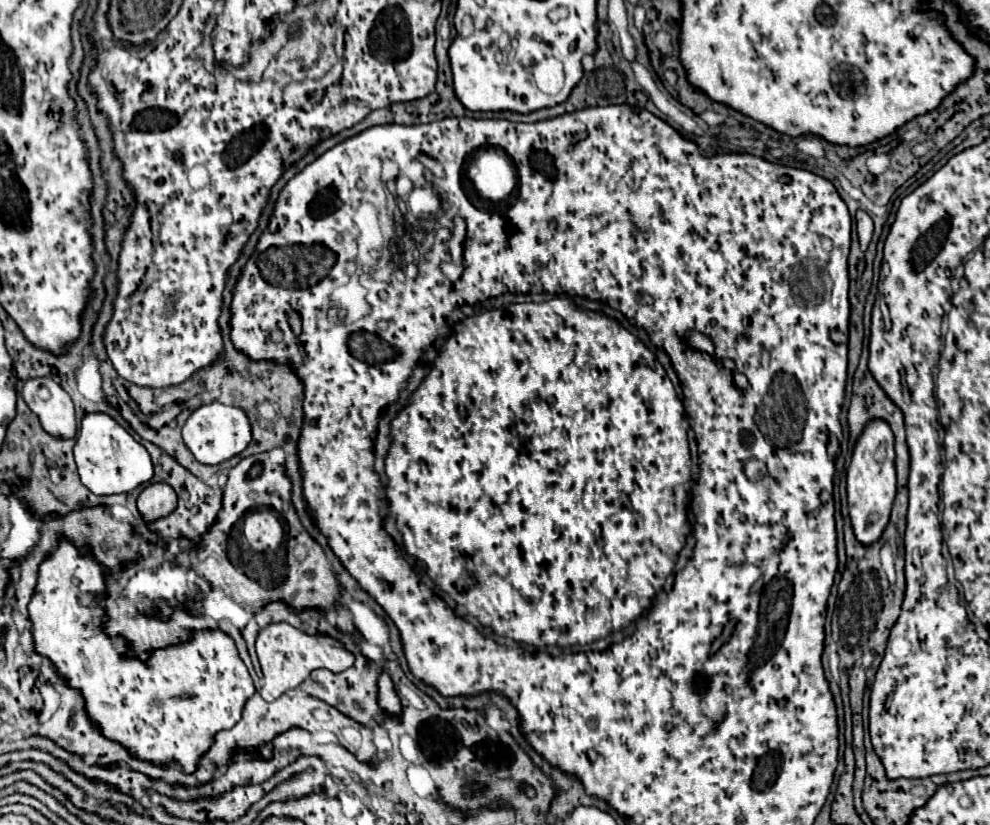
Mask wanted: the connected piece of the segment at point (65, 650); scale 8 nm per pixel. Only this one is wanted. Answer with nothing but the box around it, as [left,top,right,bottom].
[29,542,255,772]

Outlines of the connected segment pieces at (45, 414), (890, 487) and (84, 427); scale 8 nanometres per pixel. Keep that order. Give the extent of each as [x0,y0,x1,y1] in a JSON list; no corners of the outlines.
[[23,378,78,438],[847,418,897,542],[75,412,153,496]]

